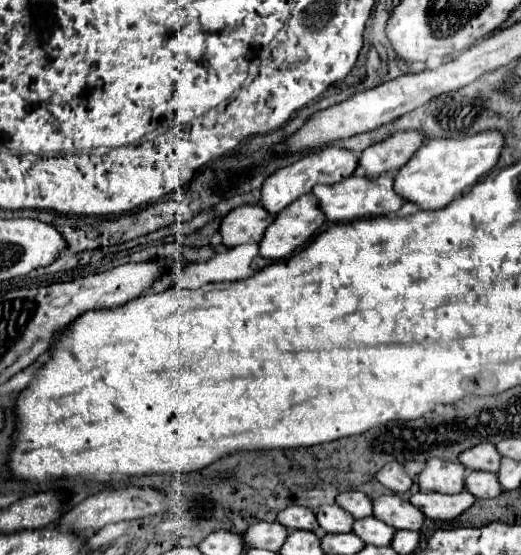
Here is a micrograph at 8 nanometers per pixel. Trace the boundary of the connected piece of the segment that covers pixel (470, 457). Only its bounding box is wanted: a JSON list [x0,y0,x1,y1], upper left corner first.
[459,444,501,472]

